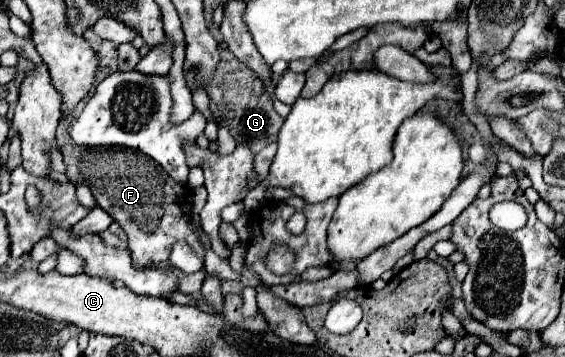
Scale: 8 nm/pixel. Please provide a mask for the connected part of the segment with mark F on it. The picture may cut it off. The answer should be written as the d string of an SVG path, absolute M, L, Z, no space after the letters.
M63 146L63 160L65 160L65 176L77 184L85 182L97 204L121 224L121 228L127 234L127 242L131 236L131 258L135 268L149 268L151 264L159 266L167 262L167 256L171 256L175 242L187 242L195 256L205 258L205 248L193 228L193 188L189 184L181 184L173 180L155 160L149 160L149 156L141 152L133 152L131 148L113 148L113 146Z

